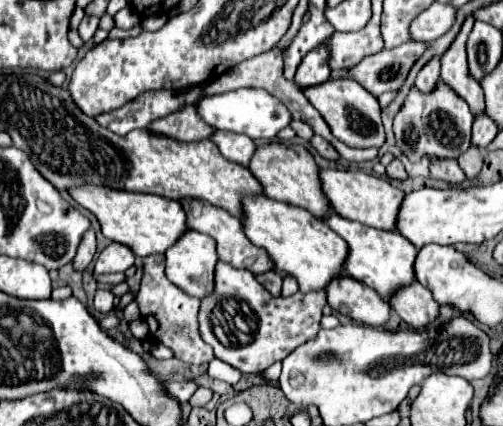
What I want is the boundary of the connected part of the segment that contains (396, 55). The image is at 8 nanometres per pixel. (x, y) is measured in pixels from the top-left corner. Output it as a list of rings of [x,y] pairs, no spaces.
[[[408,41],[394,49],[382,49],[376,55],[364,57],[348,71],[332,71],[330,79],[352,79],[378,97],[386,91],[396,91],[404,83],[408,69],[424,49],[426,43],[416,41]]]

